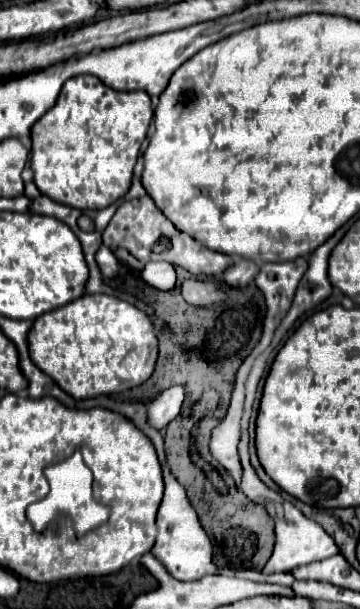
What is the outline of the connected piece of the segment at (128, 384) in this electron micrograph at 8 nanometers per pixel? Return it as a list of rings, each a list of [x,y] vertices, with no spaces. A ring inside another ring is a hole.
[[[84,294],[54,312],[46,312],[46,316],[38,316],[28,332],[28,348],[32,362],[74,400],[132,390],[150,378],[158,358],[158,338],[148,314],[108,294]]]

